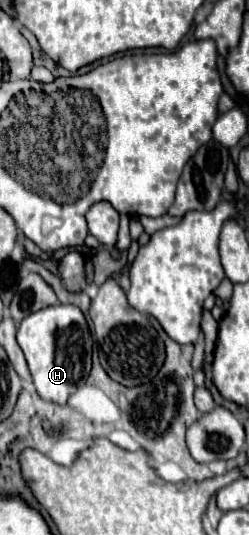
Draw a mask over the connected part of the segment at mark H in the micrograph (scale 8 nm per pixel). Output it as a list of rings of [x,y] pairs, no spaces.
[[[62,303],[44,307],[22,319],[16,339],[28,361],[38,395],[46,401],[66,405],[66,399],[78,389],[78,383],[84,377],[84,369],[92,367],[92,335],[82,311],[76,305]]]

